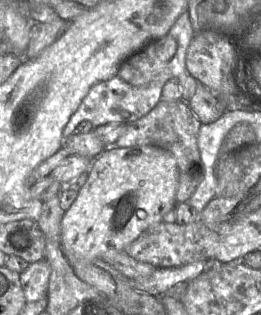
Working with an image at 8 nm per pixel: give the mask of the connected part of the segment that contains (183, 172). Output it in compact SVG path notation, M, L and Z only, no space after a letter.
M161 100L145 116L126 123L126 129L117 139L117 148L128 148L142 145L152 145L170 151L177 160L179 185L176 192L176 202L187 202L195 192L204 177L204 165L198 148L198 133L201 122L183 100L166 102Z

